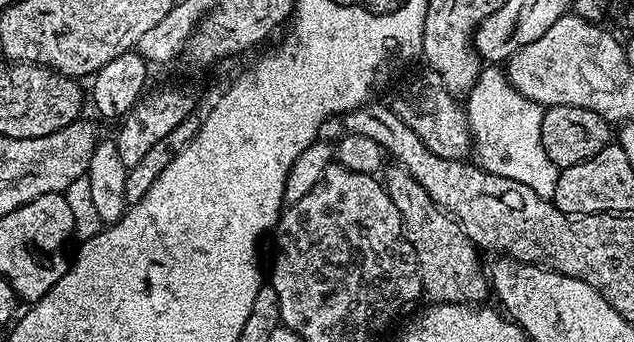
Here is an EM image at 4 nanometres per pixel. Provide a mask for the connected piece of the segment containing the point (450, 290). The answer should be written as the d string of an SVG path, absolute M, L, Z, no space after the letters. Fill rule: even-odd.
M388 165L386 174L385 185L389 200L397 204L397 212L401 212L403 221L403 235L417 256L423 294L431 297L428 299L432 303L448 302L462 306L486 303L483 301L487 294L489 298L489 278L485 266L479 263L480 251L465 236L459 221L439 207L433 196L429 196L429 192L425 192L425 188L413 180L413 176L403 166Z

